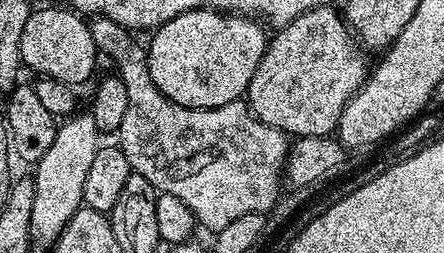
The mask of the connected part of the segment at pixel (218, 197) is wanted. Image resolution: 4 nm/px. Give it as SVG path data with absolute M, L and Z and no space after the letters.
M106 16L96 17L91 27L98 53L105 55L106 52L111 59L117 60L116 75L121 77L123 86L127 86L127 110L119 133L119 147L123 154L127 154L127 162L134 173L147 178L158 193L175 194L179 202L193 211L198 225L206 228L209 234L216 234L223 230L223 226L235 222L235 218L248 212L268 213L281 192L291 147L290 137L257 119L244 99L214 108L185 108L174 100L168 100L151 78L146 45L136 44L132 31L119 26L119 22L111 22L111 18Z

